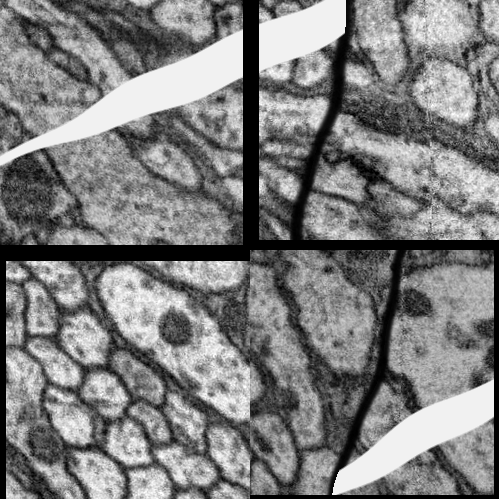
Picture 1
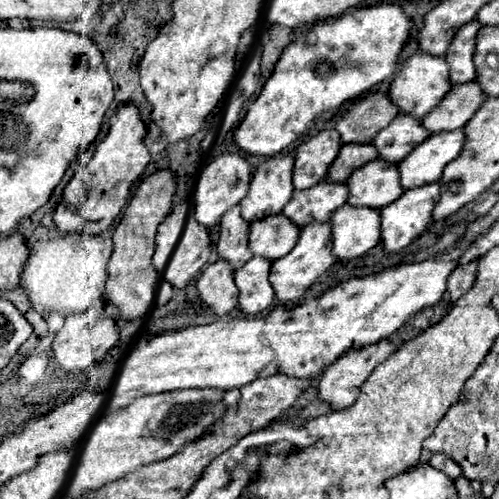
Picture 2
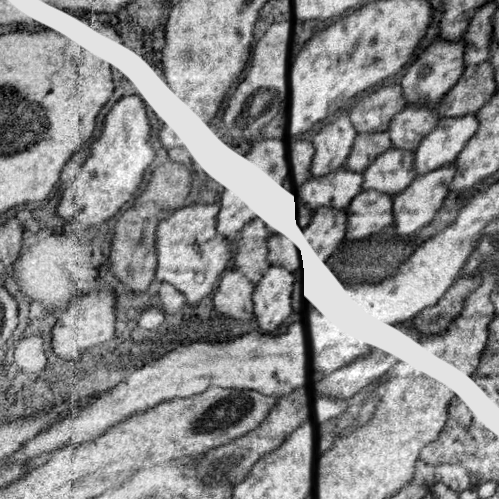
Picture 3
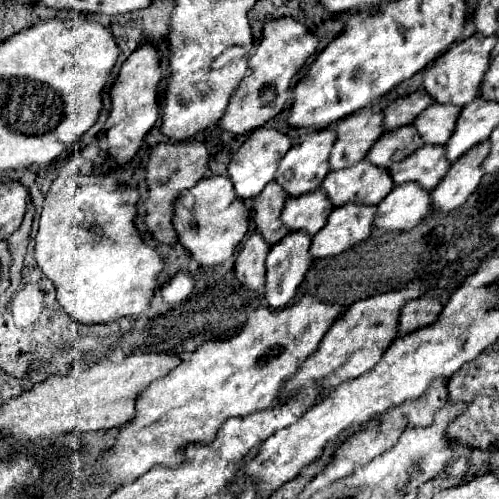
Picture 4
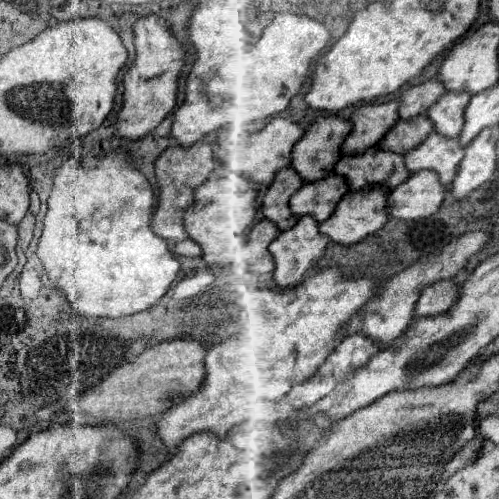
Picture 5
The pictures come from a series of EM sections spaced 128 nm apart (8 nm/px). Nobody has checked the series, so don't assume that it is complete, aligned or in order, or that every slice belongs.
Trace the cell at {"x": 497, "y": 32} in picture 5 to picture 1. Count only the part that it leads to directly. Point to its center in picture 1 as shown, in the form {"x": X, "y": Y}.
{"x": 89, "y": 343}

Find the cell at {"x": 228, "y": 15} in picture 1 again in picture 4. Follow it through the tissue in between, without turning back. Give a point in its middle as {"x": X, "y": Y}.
{"x": 288, "y": 262}

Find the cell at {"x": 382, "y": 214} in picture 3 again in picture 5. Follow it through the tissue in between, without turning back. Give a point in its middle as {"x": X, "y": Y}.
{"x": 418, "y": 198}

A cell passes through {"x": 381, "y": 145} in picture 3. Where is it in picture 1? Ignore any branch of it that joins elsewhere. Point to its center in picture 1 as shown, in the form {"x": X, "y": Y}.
{"x": 155, "y": 427}

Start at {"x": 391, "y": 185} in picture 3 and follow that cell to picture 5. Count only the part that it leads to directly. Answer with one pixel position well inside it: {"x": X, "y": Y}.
{"x": 438, "y": 154}

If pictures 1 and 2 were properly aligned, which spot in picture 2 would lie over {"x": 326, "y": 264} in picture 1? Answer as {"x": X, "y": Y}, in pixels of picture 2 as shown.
{"x": 184, "y": 31}

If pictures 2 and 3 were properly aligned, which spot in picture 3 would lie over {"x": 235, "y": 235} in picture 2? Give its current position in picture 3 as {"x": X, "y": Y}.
{"x": 246, "y": 257}

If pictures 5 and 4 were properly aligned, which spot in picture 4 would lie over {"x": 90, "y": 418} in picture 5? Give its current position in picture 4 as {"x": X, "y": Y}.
{"x": 90, "y": 413}

